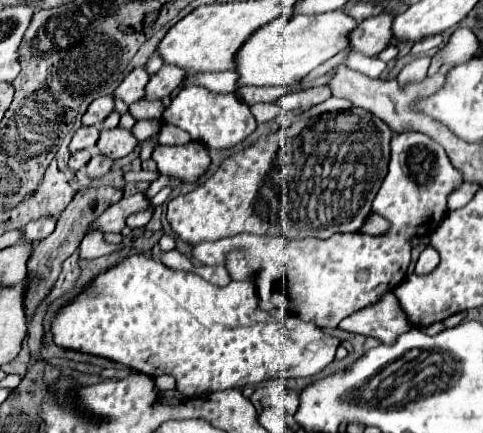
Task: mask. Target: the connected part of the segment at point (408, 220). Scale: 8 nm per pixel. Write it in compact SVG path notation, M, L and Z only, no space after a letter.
M405 132L393 134L391 140L391 162L389 172L383 180L381 190L375 196L375 210L381 210L381 216L391 222L391 230L385 236L369 236L369 234L335 234L329 240L305 238L305 240L287 240L283 236L255 236L255 234L239 234L233 238L223 238L217 242L203 242L193 248L193 258L207 264L217 266L225 264L225 256L231 248L247 248L255 258L263 262L263 270L255 276L257 286L287 286L289 310L299 318L313 322L319 328L337 328L337 324L363 310L365 306L377 304L383 294L395 290L407 274L407 266L411 262L411 236L429 236L439 222L447 214L447 198L449 194L463 182L461 172L453 168L445 150L435 144L429 136L421 132Z

